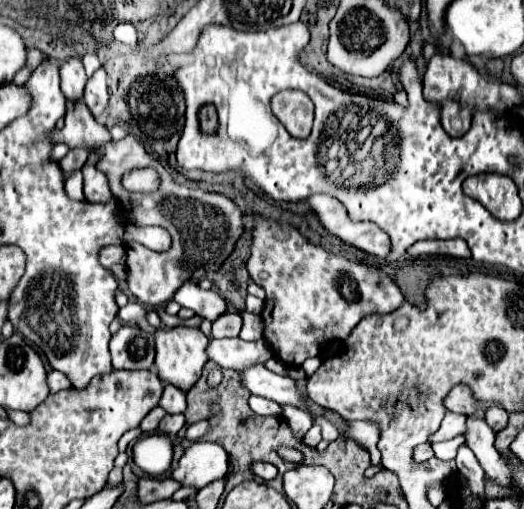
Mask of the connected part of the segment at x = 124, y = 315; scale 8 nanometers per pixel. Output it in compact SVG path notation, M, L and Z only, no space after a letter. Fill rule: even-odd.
M128 303L126 306L120 308L117 313L117 318L122 323L136 323L138 318L146 317L147 310L141 304Z

